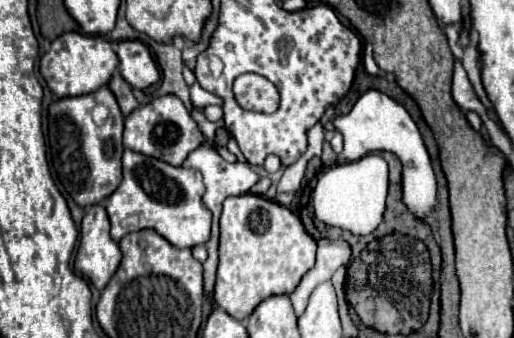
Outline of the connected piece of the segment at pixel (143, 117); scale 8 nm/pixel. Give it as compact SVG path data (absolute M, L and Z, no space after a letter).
M176 96L156 98L150 104L136 108L124 120L124 148L164 160L172 166L180 166L186 160L186 156L200 144L202 144L202 132L198 130L196 122L188 114L182 100Z

